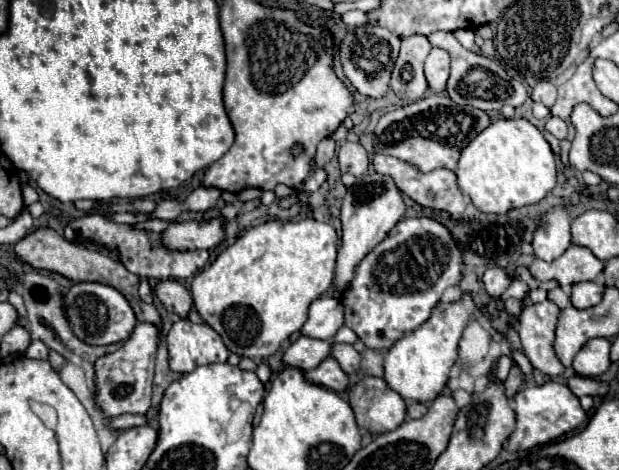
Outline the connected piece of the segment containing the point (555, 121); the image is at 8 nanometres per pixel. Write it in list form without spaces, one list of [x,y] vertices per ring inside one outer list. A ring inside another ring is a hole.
[[[550,117],[544,123],[544,129],[548,133],[552,133],[554,137],[558,137],[558,139],[566,139],[568,137],[568,123],[564,119],[560,119],[560,117]]]

